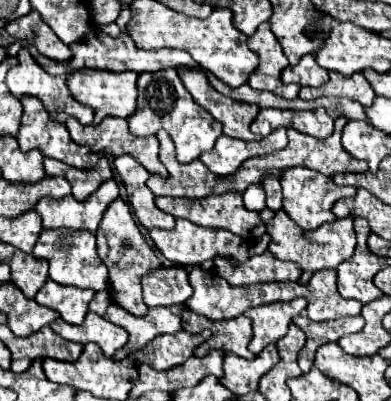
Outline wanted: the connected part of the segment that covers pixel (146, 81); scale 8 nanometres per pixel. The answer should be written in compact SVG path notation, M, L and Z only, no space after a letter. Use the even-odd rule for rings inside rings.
M174 68L154 74L142 74L138 78L138 92L138 110L132 116L128 116L130 132L134 136L152 136L160 128L164 128L176 144L176 154L180 162L188 164L196 160L202 152L210 150L216 138L222 134L222 126L216 126L212 114L194 102Z

